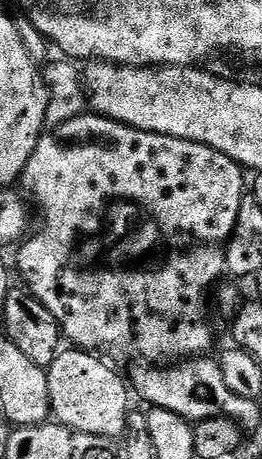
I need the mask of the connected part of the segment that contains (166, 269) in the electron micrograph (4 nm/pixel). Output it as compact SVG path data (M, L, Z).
M92 111L45 132L22 174L22 185L32 192L40 208L40 226L36 234L34 229L31 236L19 246L20 254L16 257L16 265L21 269L20 277L25 281L23 284L27 292L37 297L46 311L54 315L60 324L61 334L67 340L69 337L73 346L85 351L95 351L109 358L125 357L128 361L136 361L132 363L147 363L153 367L171 367L189 359L203 358L207 354L204 352L212 345L212 325L208 322L208 288L221 284L220 276L225 276L228 267L228 243L236 229L242 203L246 200L244 176L246 173L242 166L234 159L222 155L222 151L214 151L202 143L186 139L147 133Z

